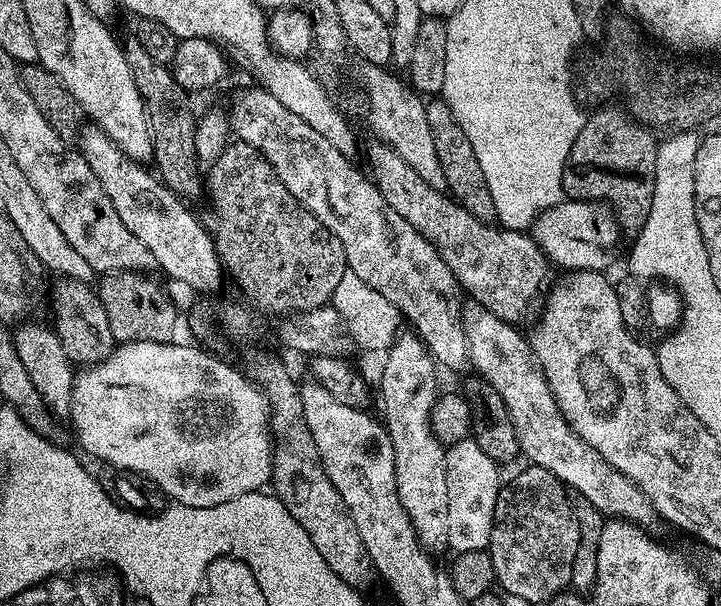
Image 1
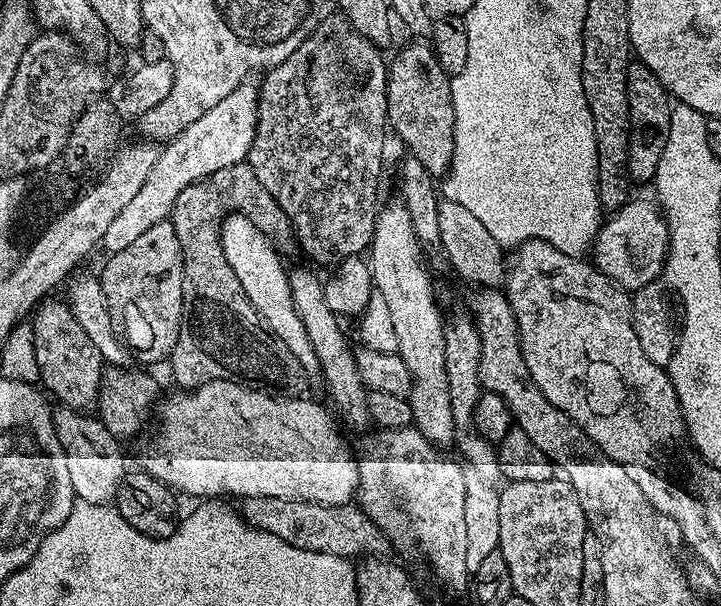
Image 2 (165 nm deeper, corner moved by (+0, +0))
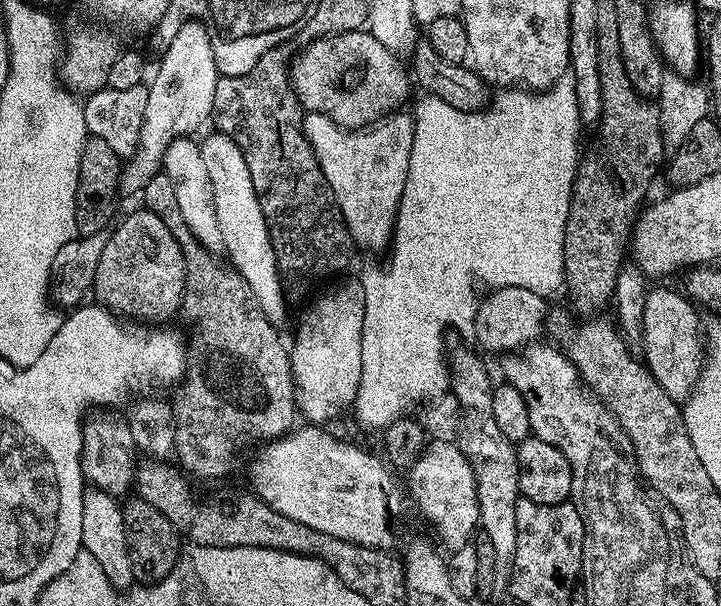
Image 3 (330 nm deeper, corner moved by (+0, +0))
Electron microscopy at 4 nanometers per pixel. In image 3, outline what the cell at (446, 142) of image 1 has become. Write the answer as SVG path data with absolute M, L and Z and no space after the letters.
M370 30L339 32L337 36L321 36L310 44L299 49L296 61L290 64L290 79L296 97L300 100L301 109L308 112L323 112L341 128L363 130L389 115L393 110L404 106L408 100L408 91L414 88L409 69L405 61L391 52L374 38Z

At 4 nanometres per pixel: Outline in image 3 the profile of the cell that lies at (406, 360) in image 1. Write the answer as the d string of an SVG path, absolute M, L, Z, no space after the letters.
M396 110L363 130L353 130L341 128L323 112L308 112L302 127L353 241L359 247L361 244L364 248L387 249L392 242L396 211L410 170L415 119L404 110Z

